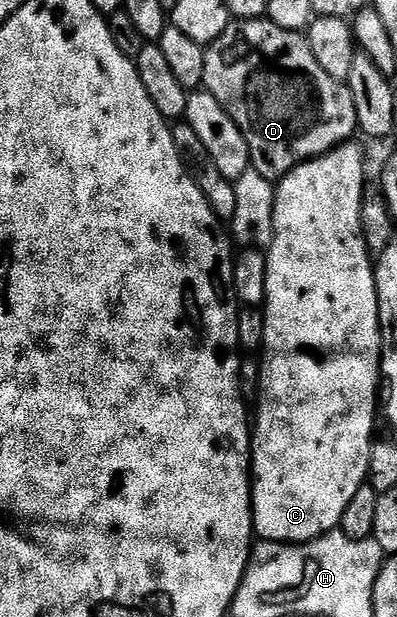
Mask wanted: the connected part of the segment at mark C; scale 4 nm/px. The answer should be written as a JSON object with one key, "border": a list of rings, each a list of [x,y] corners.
{"border":[[[346,143],[340,145],[338,149],[333,149],[330,153],[324,153],[322,157],[316,157],[313,161],[303,163],[299,167],[295,167],[286,177],[282,177],[276,182],[275,188],[277,198],[275,199],[275,211],[273,212],[273,241],[269,244],[268,250],[265,253],[267,259],[267,295],[265,296],[265,304],[263,312],[265,314],[265,343],[263,352],[260,354],[261,366],[261,386],[259,400],[256,402],[257,413],[255,409],[255,428],[252,430],[253,438],[253,456],[251,458],[251,484],[253,486],[253,531],[260,540],[263,541],[280,541],[282,543],[304,543],[313,541],[316,537],[322,537],[324,533],[332,533],[340,526],[343,519],[343,511],[347,511],[347,503],[351,503],[351,499],[355,495],[355,491],[359,491],[361,485],[366,484],[369,475],[369,456],[371,455],[371,447],[375,440],[375,432],[373,433],[373,416],[378,416],[379,413],[379,397],[377,401],[377,385],[379,389],[379,378],[381,377],[381,328],[379,327],[379,303],[377,302],[377,292],[375,291],[375,279],[373,278],[374,262],[369,255],[369,249],[365,245],[365,240],[361,234],[361,208],[363,207],[363,195],[367,188],[367,180],[365,181],[365,157],[361,154],[361,149],[354,143]]]}

